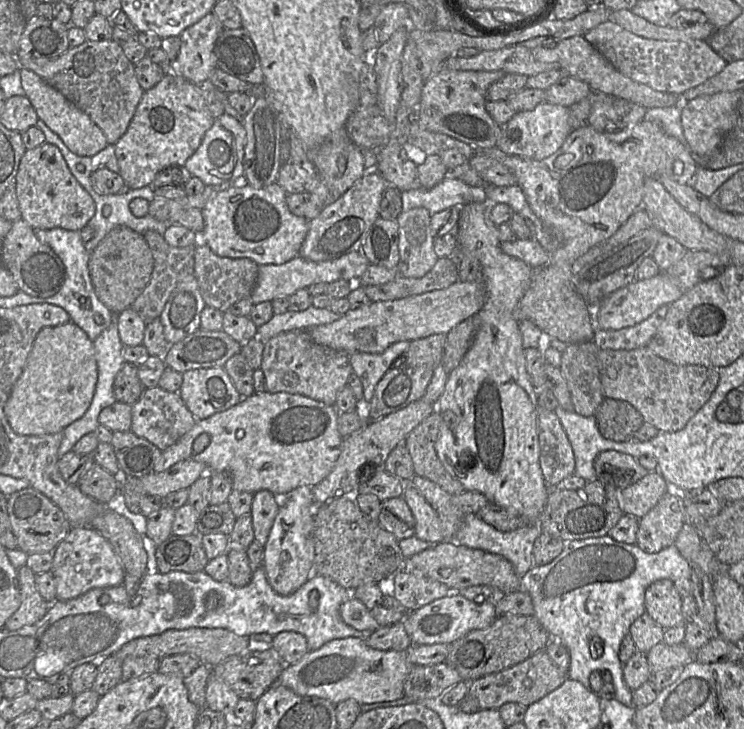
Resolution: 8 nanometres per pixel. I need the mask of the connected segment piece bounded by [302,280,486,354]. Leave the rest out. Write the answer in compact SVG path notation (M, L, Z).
M458 280L445 289L395 300L371 302L357 309L350 309L332 323L302 330L306 330L315 343L347 354L378 354L396 342L413 341L434 334L448 334L462 321L477 315L485 300L486 291L482 281Z

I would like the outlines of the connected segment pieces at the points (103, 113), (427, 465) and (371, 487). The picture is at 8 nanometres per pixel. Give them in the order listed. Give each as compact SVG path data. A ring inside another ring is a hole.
M113 40L89 41L69 48L55 60L18 59L21 68L40 76L82 110L102 130L108 145L115 145L127 131L143 96L133 64Z
M434 411L416 426L405 439L411 455L415 475L425 477L451 495L460 494L466 489L445 469L436 449L442 417Z
M369 465L363 470L365 472L370 470L371 475L365 484L361 483L360 486L357 486L359 495L373 494L381 501L394 497L403 497L406 481L388 473L384 467L377 468ZM373 470L376 470L376 472L372 472Z

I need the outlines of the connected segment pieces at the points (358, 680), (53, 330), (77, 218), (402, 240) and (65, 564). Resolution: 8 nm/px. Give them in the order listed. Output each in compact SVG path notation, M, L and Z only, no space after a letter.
M347 637L331 640L316 650L309 651L299 661L288 664L281 672L278 683L298 695L326 699L333 704L355 700L360 705L398 700L404 696L404 682L414 665L407 658L406 651L383 651L370 647L365 639Z
M71 321L45 327L37 334L24 369L4 406L4 414L18 435L43 436L62 432L91 405L98 366L93 341Z
M47 142L26 150L22 156L16 175L16 195L21 219L33 229L80 231L96 213L93 198L72 175L60 150Z
M424 207L402 211L399 225L399 275L406 278L421 278L436 264L439 257L434 250L431 230L432 214Z
M72 527L52 551L51 574L56 585L57 600L77 598L95 588L122 585L125 571L111 544L91 527Z

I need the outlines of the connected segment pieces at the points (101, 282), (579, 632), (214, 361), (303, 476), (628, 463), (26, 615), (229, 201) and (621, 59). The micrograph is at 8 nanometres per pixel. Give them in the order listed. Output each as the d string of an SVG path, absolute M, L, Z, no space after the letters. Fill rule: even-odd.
M126 226L112 229L90 254L88 262L95 294L114 315L131 307L148 285L153 267L153 254L143 235Z
M609 535L584 540L565 541L563 551L546 565L534 565L521 577L520 591L530 595L534 616L540 621L552 638L559 638L568 648L571 662L568 677L581 682L591 689L589 676L596 670L608 670L612 674L615 687L615 699L626 706L633 706L633 691L623 677L623 663L619 659L619 650L623 638L630 632L633 622L645 610L645 591L655 581L669 579L690 579L691 565L681 555L675 545L658 553L646 553L636 544L618 542Z
M198 329L170 345L162 358L167 367L183 374L194 369L223 367L228 359L240 352L241 346L222 330Z
M255 392L226 411L197 420L191 430L162 451L154 472L163 472L182 460L194 460L205 464L210 472L228 473L233 490L251 493L268 490L280 494L301 486L313 487L328 476L341 453L344 438L338 431L338 415L335 405L326 405L300 394ZM203 433L209 434L210 444L204 451L194 454L193 443Z
M614 450L599 453L594 468L600 482L618 490L635 484L649 473L635 457Z
M26 565L17 570L21 604L6 621L4 628L15 631L39 621L49 609L49 603L40 595L35 584L35 573Z
M244 179L241 180L240 183L234 183L234 185L226 189L218 191L214 196L210 198L210 200L207 202L205 207L201 210L205 226L204 226L203 231L199 233L199 241L205 243L214 254L220 257L228 257L228 258L233 258L233 259L249 258L253 260L254 262L256 262L259 266L268 265L268 264L281 265L290 261L291 259L296 258L297 256L299 256L300 248L308 233L309 221L302 217L296 216L289 211L287 207L287 203L286 203L287 195L288 195L287 192L277 183L273 183L265 188L256 189L246 184L244 182ZM259 247L263 249L263 252L261 254L258 254L255 251L256 248L259 248Z
M611 21L599 24L583 37L626 77L654 90L677 96L704 83L727 65L705 40L646 39Z

